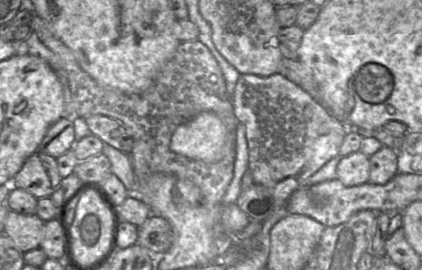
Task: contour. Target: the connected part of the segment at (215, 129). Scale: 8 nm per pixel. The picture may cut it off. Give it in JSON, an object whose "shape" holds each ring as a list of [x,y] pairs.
{"shape":[[[202,112],[177,127],[170,149],[190,159],[215,163],[233,150],[233,133],[216,114]]]}

